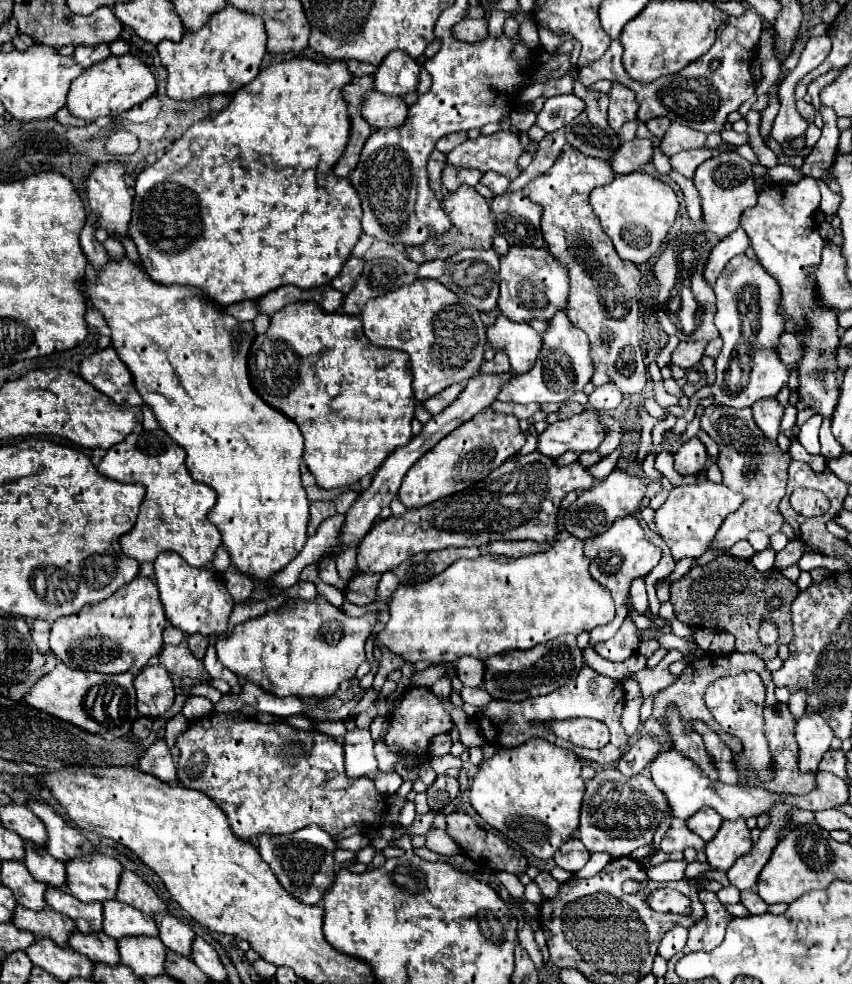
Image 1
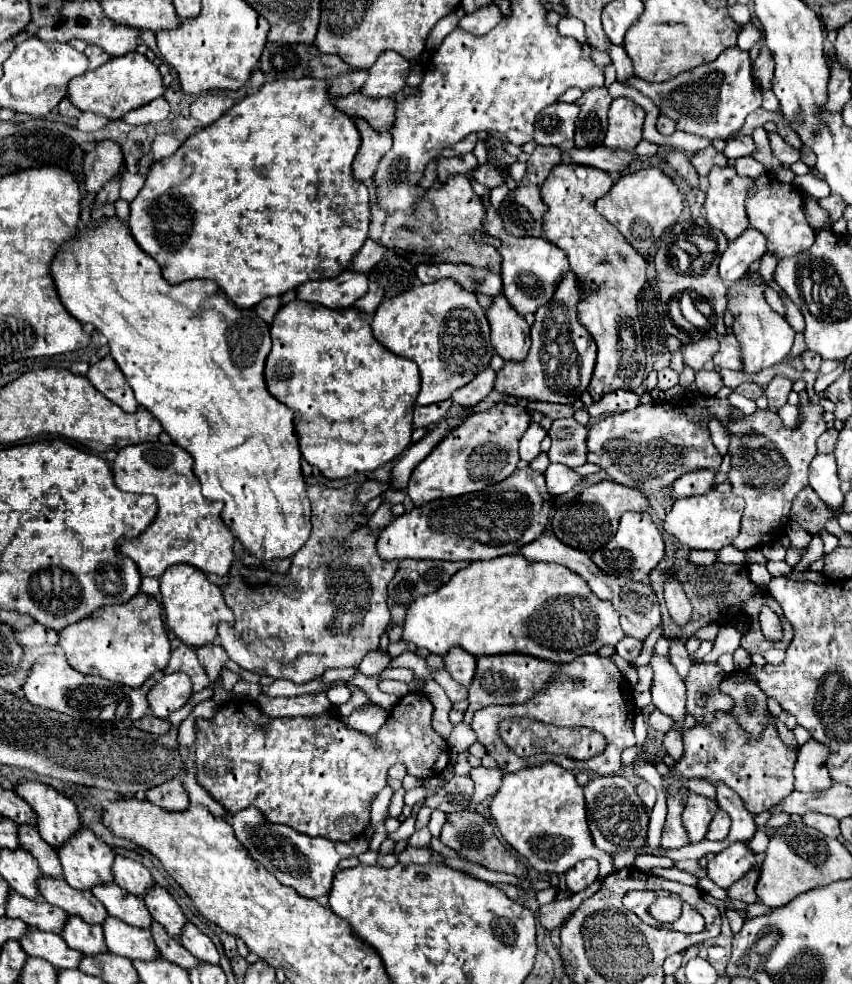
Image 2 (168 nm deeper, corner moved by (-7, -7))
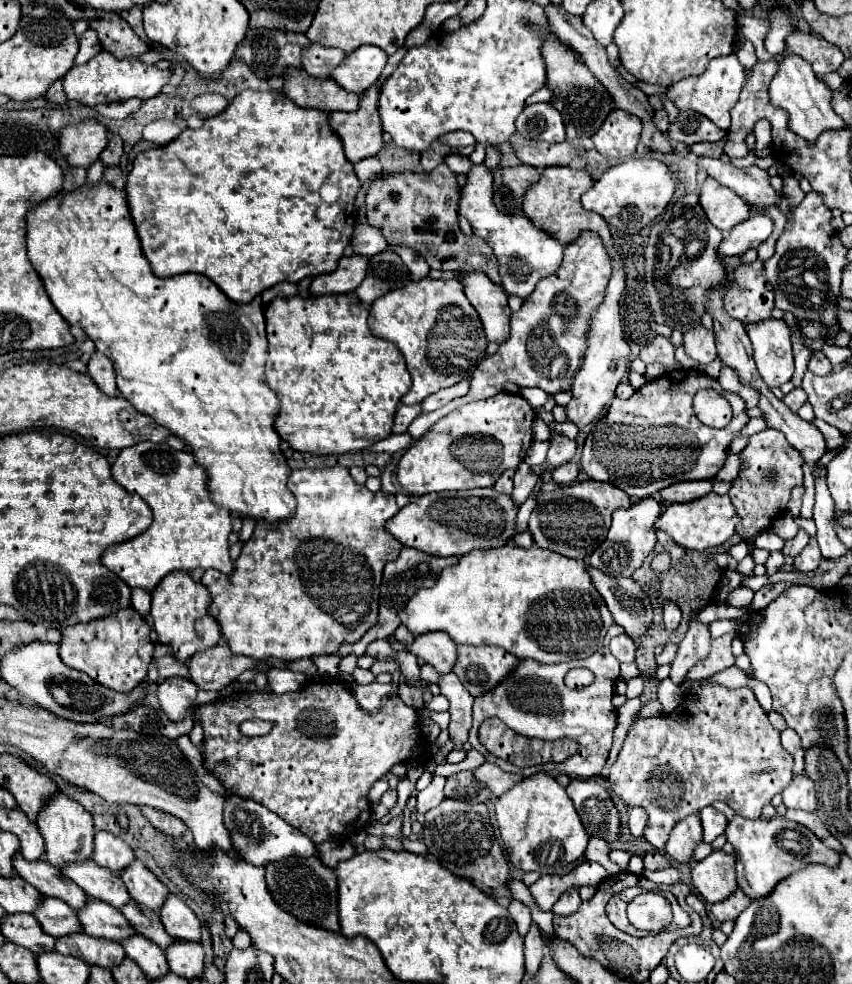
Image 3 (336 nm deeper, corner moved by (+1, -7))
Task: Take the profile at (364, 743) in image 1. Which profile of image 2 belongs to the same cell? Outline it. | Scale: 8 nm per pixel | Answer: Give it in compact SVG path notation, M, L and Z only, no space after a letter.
M366 703L362 707L356 707L348 717L346 723L350 727L354 727L356 731L362 731L366 735L376 735L378 729L384 725L384 721L388 719L388 711L382 709L376 703Z

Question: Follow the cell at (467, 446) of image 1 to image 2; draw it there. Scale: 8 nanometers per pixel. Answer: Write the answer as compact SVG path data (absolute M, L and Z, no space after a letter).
M496 403L482 413L464 417L458 429L448 431L448 435L444 435L444 441L440 441L440 445L436 445L436 449L424 461L420 461L420 465L416 465L406 487L408 497L414 505L422 505L440 497L474 493L488 485L504 481L514 473L520 461L518 441L530 423L532 419L526 407L508 403Z

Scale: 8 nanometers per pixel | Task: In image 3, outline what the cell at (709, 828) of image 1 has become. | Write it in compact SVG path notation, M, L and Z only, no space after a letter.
M704 807L700 811L700 819L702 819L706 843L712 843L718 835L722 835L726 829L726 823L728 823L728 819L720 811L716 811L714 807Z

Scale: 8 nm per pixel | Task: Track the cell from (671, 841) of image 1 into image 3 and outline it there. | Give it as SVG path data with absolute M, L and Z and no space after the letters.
M706 685L696 695L688 695L672 715L636 719L628 729L616 763L608 769L608 781L612 791L626 805L642 805L648 811L644 839L652 843L654 849L664 851L672 827L684 815L698 813L708 803L724 801L738 815L758 819L762 807L792 781L792 765L792 755L780 745L780 733L770 725L766 711L750 687L726 689Z

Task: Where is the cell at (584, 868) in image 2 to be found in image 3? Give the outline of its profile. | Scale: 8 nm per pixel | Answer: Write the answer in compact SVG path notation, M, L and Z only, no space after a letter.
M570 887L570 889L566 889L566 893L560 895L558 903L552 907L552 913L566 917L568 913L572 913L572 911L576 911L576 909L580 907L580 901L582 901L582 899L580 899L578 889L576 889L576 887Z

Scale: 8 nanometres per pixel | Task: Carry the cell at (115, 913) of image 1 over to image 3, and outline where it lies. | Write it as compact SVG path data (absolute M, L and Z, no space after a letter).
M86 861L84 865L64 865L62 873L80 885L90 897L110 903L118 911L130 901L128 889L124 889L124 881L116 873L100 869L100 865L94 861Z

